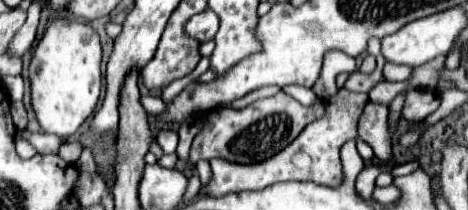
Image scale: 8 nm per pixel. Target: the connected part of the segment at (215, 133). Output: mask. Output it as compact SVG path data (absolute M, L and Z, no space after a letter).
M280 91L274 97L268 99L258 99L250 103L244 109L230 109L230 107L218 107L214 111L208 111L208 121L204 125L204 131L200 131L190 147L190 159L188 161L178 161L176 169L184 171L190 165L196 165L198 161L206 159L224 159L230 163L240 163L240 165L252 165L258 161L270 159L274 153L280 153L290 141L294 141L302 129L312 123L314 119L320 119L324 115L326 107L322 99L316 99L314 105L306 107Z

